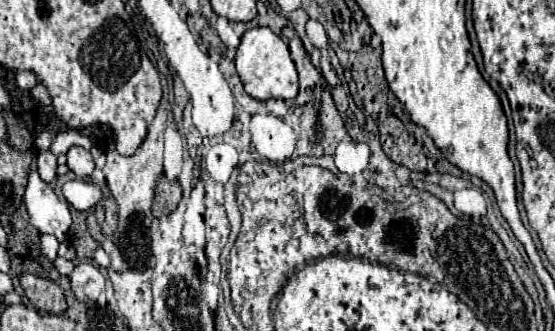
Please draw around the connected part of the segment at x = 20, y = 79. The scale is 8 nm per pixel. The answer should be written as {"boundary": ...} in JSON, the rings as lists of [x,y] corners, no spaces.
{"boundary":[[[19,71],[17,73],[17,86],[23,91],[30,91],[39,83],[37,75],[33,71]]]}

